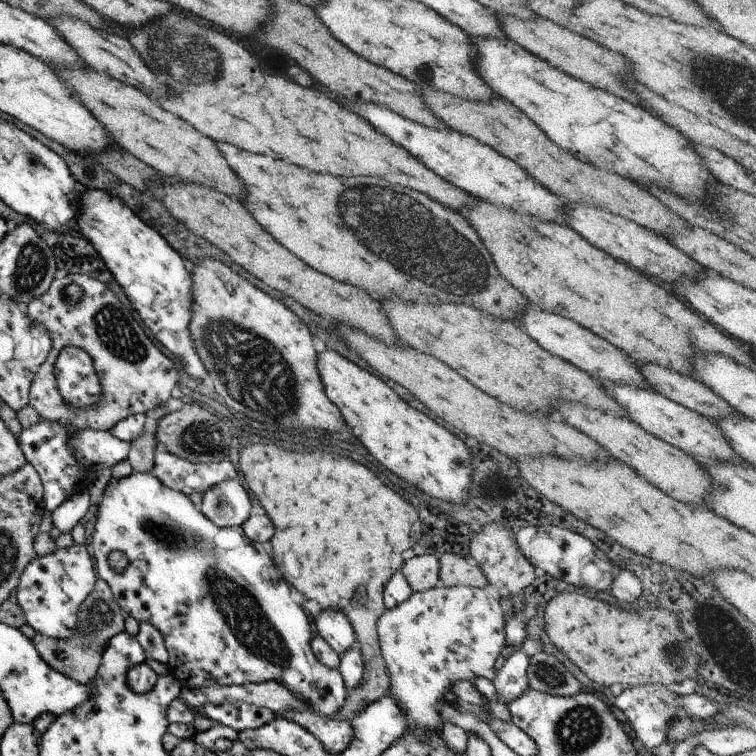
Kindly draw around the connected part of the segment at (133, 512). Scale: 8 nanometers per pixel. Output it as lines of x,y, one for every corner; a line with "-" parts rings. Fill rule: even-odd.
131,471
128,476
119,479
110,478
103,493
100,496
100,503
95,505
95,521
93,524
93,534
88,547
89,554
94,563
95,572
99,579
107,583
115,602
123,610
123,613
131,615
138,624
141,621
153,625
163,637
163,642
168,654
166,669
173,678
177,680
181,687
203,688
210,686
239,686
247,683
264,683
275,681
285,688
295,693
298,697
303,697
308,704
308,710
321,713
326,718
335,716
346,697
346,688
338,668
330,669
321,664
310,649
311,626
307,621
307,616
300,607
299,599
283,578
279,575
271,558
265,554
261,543
249,540
240,527
218,527
215,526
205,515
193,506
188,495
182,492
167,488
161,484
151,472
142,473
-
113,551
123,553
128,560
127,566
117,573
111,570
108,565
108,556

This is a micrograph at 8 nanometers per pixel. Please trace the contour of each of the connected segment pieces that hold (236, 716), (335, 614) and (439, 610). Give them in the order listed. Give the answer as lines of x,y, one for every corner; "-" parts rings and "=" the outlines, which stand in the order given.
229,700
217,704
206,702
199,708
199,713
237,733
243,729
259,728
276,717
267,707
=
321,609
314,618
317,634
338,654
347,649
357,649
356,634
343,611
=
443,585
431,587
423,592
412,592
407,600
381,613
376,622
376,633
390,682
387,695
395,697
404,712
406,729
419,736
441,730
443,720
437,714
436,704
443,701
443,694
450,691
452,682
458,680
471,682
475,677
493,681
495,678
493,662
499,650
505,646
504,616
498,600
482,588

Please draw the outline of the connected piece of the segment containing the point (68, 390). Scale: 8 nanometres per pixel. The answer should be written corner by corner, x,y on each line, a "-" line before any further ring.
63,347
53,368
56,387
69,408
85,408
100,402
98,376
84,350

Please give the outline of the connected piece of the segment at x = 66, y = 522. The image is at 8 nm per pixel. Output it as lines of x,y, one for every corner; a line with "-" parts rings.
86,489
73,492
50,512
52,526
55,526
59,532
70,532
75,523
87,512
89,505

